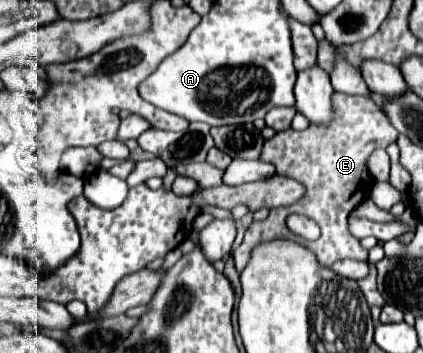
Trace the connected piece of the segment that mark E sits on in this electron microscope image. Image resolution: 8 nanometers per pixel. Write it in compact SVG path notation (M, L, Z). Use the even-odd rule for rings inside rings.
M332 94L332 120L328 124L310 124L306 130L284 130L272 136L264 142L260 160L270 162L276 166L278 174L286 174L298 182L304 184L306 194L292 206L272 208L270 216L262 222L252 222L248 228L244 242L240 248L232 252L236 270L242 272L248 264L250 250L258 242L274 240L274 238L286 238L296 240L304 246L308 246L320 260L322 266L332 266L336 260L344 258L368 258L368 252L362 250L360 242L348 234L348 214L366 200L374 186L374 178L368 172L368 158L376 148L388 148L392 142L396 142L398 132L388 122L388 116L374 104L368 96L350 96L350 94ZM288 214L306 214L316 220L316 224L322 230L322 236L314 242L308 242L296 234L292 234L286 226Z

